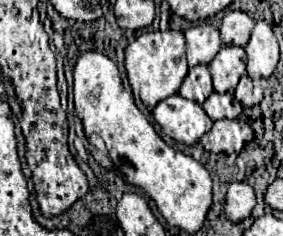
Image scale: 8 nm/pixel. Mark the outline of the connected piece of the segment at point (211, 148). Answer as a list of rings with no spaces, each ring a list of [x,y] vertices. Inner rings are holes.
[[[216,120],[212,130],[206,132],[200,140],[204,150],[214,154],[234,154],[242,150],[244,144],[254,140],[252,126],[240,120]]]

